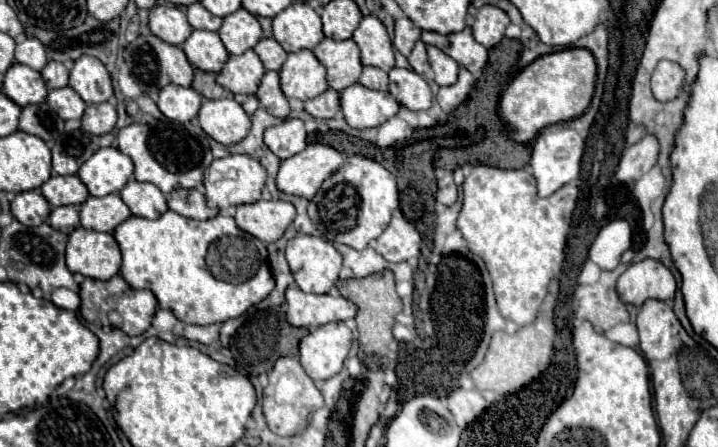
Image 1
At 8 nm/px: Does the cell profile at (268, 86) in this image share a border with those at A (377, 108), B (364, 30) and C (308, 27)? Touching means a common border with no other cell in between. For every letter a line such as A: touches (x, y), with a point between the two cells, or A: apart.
A: apart
B: apart
C: apart

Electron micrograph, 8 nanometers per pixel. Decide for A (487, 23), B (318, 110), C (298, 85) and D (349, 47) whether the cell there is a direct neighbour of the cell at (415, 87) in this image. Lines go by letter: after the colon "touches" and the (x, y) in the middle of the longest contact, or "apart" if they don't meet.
A: apart
B: apart
C: apart
D: apart

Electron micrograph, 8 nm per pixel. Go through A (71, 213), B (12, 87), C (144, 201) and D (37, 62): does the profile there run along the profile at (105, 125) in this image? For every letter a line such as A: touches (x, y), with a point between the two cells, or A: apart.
A: apart
B: apart
C: apart
D: apart

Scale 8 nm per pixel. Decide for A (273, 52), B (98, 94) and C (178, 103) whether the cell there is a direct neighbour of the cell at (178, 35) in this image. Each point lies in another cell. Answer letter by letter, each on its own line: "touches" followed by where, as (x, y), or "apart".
A: apart
B: apart
C: apart

